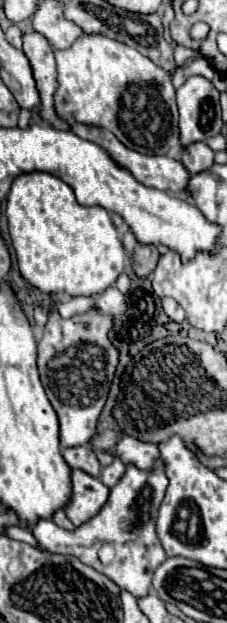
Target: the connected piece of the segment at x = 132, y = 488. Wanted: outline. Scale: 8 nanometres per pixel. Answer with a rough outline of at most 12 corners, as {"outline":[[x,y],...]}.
{"outline":[[126,465],[96,517],[44,519],[46,551],[72,555],[142,597],[166,561],[156,517],[168,477]]}

